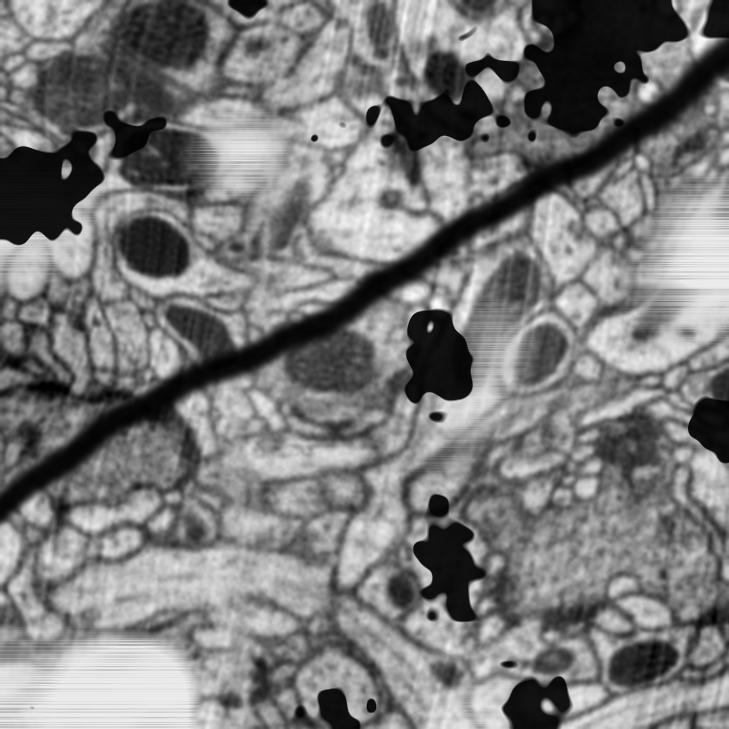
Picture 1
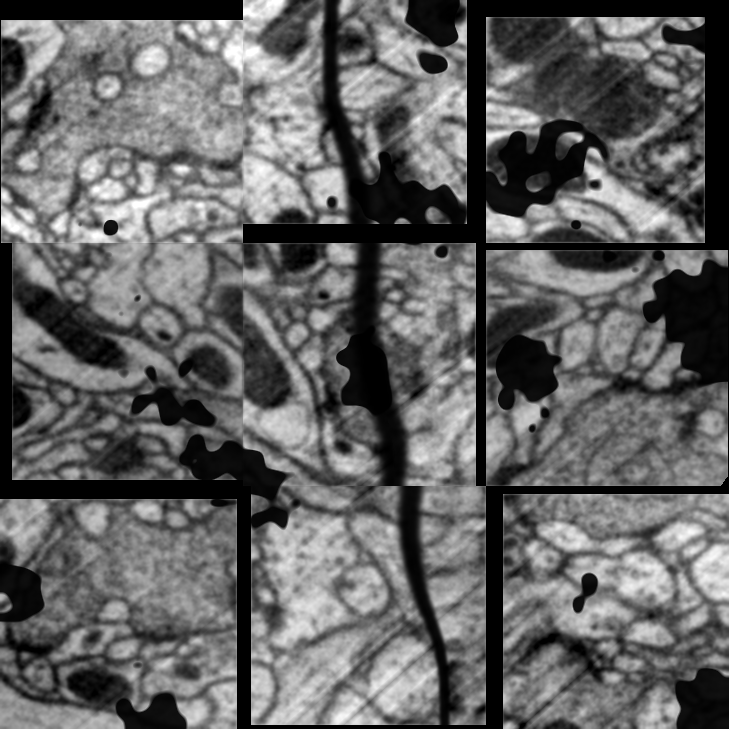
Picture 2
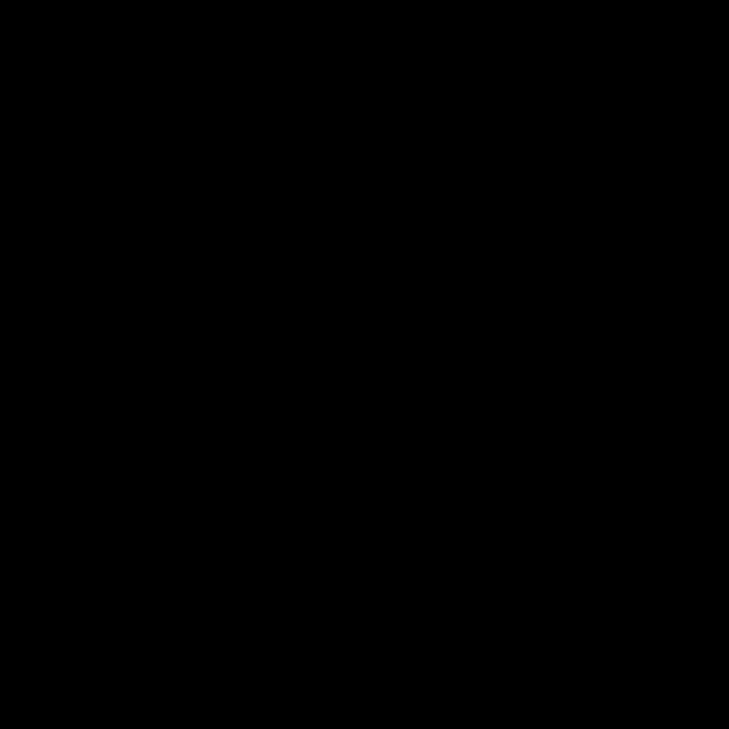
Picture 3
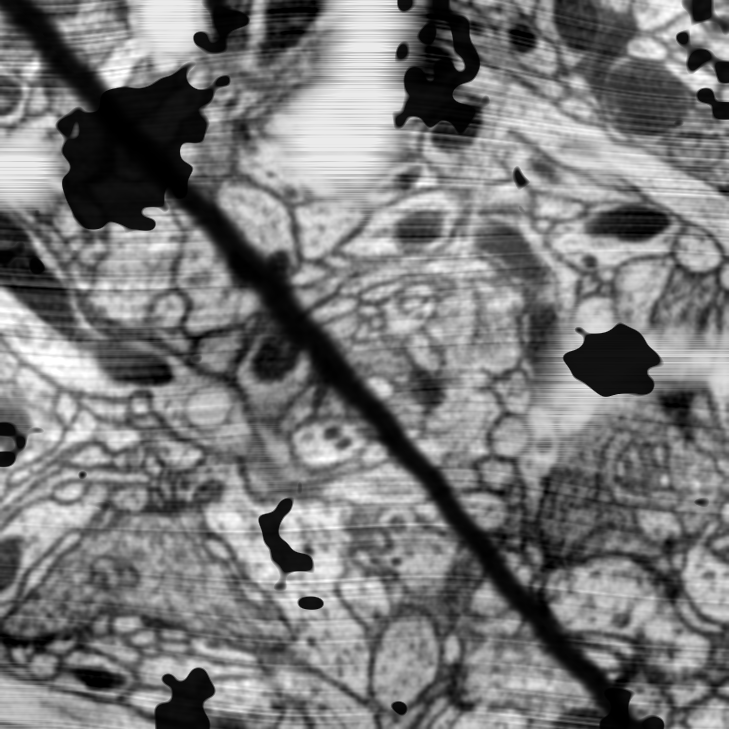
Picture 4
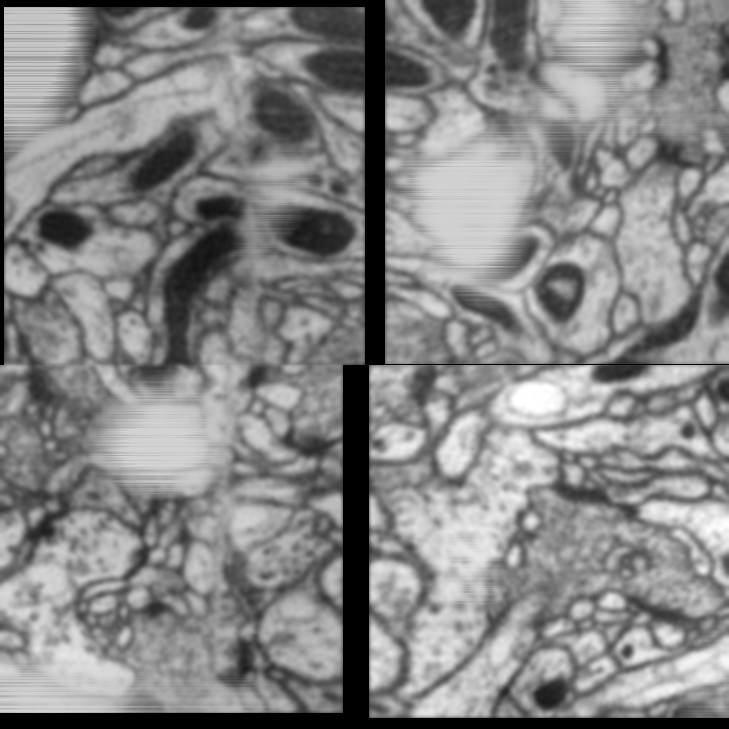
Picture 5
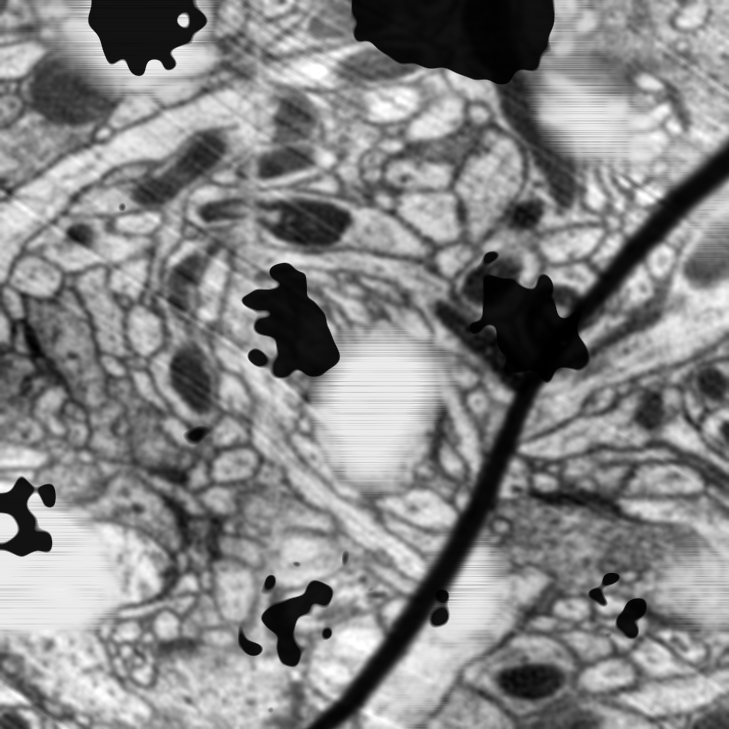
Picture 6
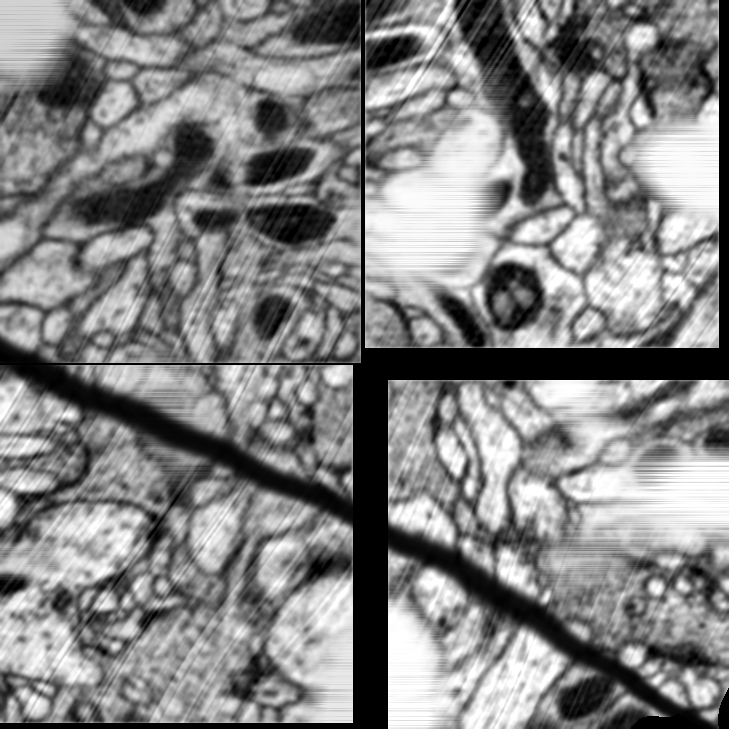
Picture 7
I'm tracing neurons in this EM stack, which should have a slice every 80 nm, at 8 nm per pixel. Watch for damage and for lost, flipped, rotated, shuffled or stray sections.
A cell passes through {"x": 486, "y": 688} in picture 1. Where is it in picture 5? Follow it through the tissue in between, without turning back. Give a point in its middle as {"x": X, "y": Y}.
{"x": 548, "y": 681}

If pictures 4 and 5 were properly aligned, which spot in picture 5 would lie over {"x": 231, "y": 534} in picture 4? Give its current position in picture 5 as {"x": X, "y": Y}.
{"x": 505, "y": 508}

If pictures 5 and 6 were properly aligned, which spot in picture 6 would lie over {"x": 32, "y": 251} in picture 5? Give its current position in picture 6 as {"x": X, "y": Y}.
{"x": 51, "y": 253}

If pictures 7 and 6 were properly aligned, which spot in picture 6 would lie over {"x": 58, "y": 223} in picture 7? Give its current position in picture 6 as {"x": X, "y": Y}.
{"x": 68, "y": 205}

